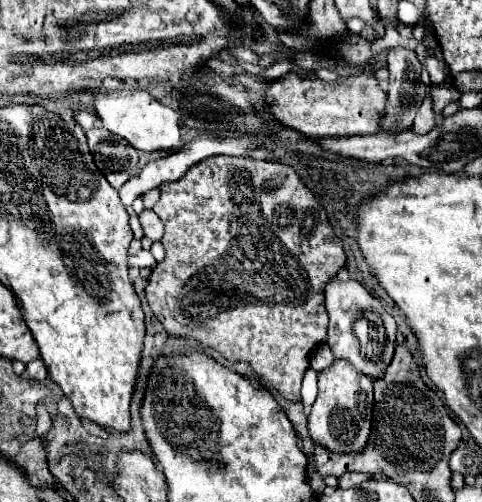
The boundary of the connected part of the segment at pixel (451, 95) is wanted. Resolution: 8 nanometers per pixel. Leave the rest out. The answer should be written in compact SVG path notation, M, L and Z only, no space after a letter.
M447 84L431 86L429 94L431 94L431 100L433 100L433 112L435 114L439 114L449 102L459 102L459 96L461 96L453 86L447 86Z

